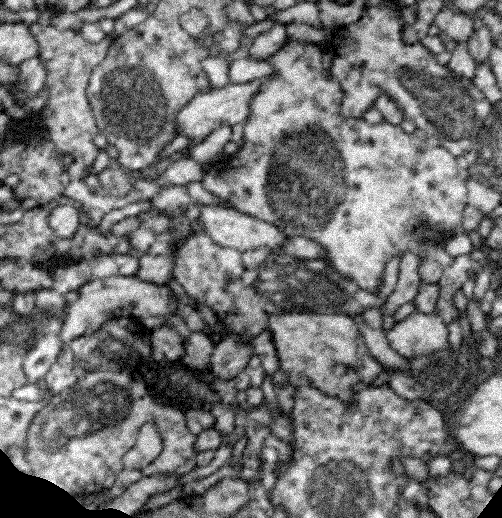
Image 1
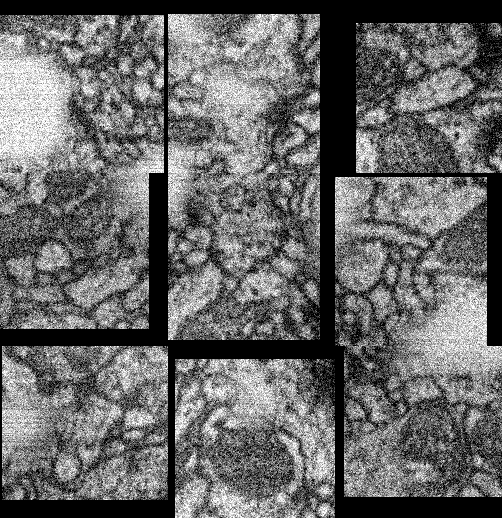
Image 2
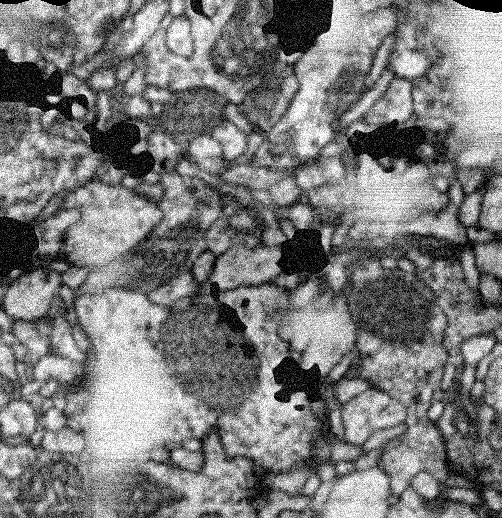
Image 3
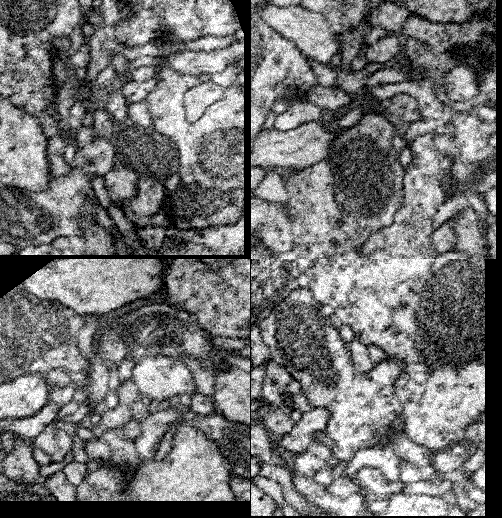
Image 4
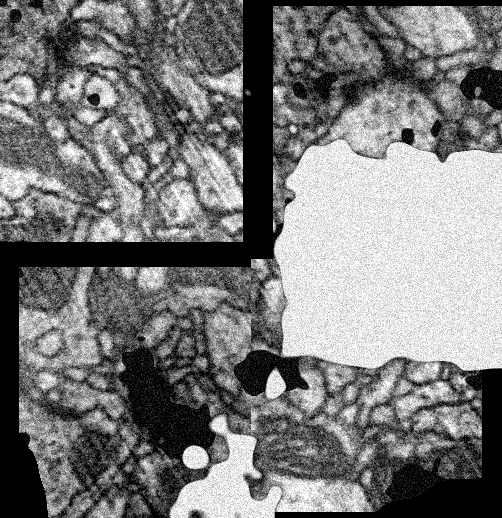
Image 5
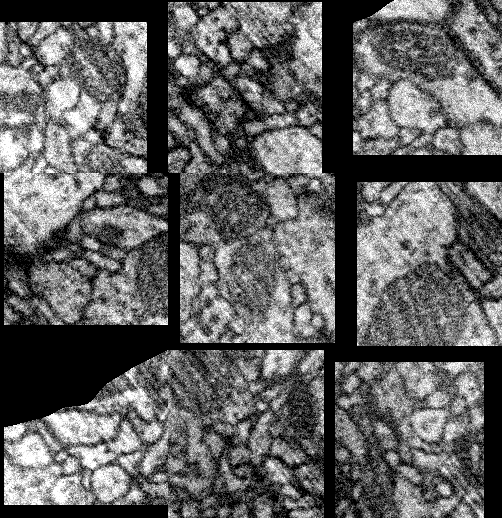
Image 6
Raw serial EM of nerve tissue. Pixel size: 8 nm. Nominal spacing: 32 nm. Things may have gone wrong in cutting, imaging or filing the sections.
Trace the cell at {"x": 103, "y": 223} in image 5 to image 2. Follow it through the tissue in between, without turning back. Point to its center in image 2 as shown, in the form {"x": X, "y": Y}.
{"x": 51, "y": 257}

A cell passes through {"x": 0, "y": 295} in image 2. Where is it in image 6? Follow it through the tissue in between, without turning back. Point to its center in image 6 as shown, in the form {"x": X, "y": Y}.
{"x": 52, "y": 52}

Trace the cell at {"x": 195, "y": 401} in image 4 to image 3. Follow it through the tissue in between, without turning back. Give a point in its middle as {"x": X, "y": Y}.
{"x": 75, "y": 277}

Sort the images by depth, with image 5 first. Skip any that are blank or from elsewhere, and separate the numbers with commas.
5, 6, 3, 4, 1, 2

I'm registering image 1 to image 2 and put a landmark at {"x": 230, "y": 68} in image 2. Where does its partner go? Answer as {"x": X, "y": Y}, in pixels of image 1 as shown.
{"x": 342, "y": 105}

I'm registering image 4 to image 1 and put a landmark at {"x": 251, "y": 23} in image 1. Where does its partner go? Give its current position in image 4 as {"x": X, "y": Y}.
{"x": 465, "y": 477}

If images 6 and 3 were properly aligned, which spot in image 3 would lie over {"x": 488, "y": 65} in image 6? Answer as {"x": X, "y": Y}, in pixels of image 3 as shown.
{"x": 18, "y": 210}

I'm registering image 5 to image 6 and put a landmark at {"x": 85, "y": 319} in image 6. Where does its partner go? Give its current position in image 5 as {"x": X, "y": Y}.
{"x": 326, "y": 14}

